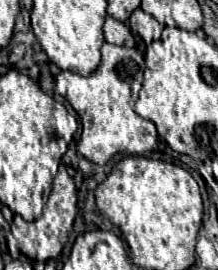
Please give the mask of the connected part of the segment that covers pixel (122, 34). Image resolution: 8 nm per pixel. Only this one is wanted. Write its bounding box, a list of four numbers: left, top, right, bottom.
[105,17,135,47]

